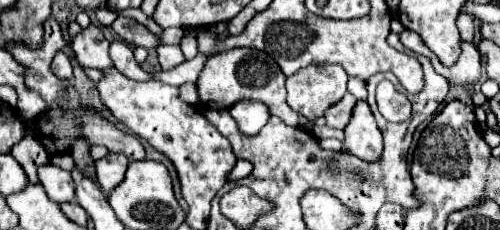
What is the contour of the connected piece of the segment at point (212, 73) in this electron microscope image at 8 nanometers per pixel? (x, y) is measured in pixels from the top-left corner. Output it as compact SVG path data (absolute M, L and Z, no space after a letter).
M240 47L240 49L228 49L218 55L212 55L208 59L202 75L198 77L196 85L198 85L198 97L208 109L228 109L242 99L256 99L256 101L264 103L272 115L278 115L286 125L306 127L308 125L306 117L292 111L290 105L286 103L284 79L286 77L282 73L282 69L276 65L276 61L268 53L258 51L258 49Z

